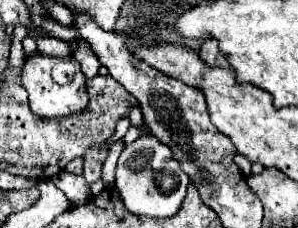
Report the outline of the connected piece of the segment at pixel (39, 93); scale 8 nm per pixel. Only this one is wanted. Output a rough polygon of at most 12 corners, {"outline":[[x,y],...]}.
{"outline":[[31,55],[23,87],[39,117],[87,107],[81,65]]}

